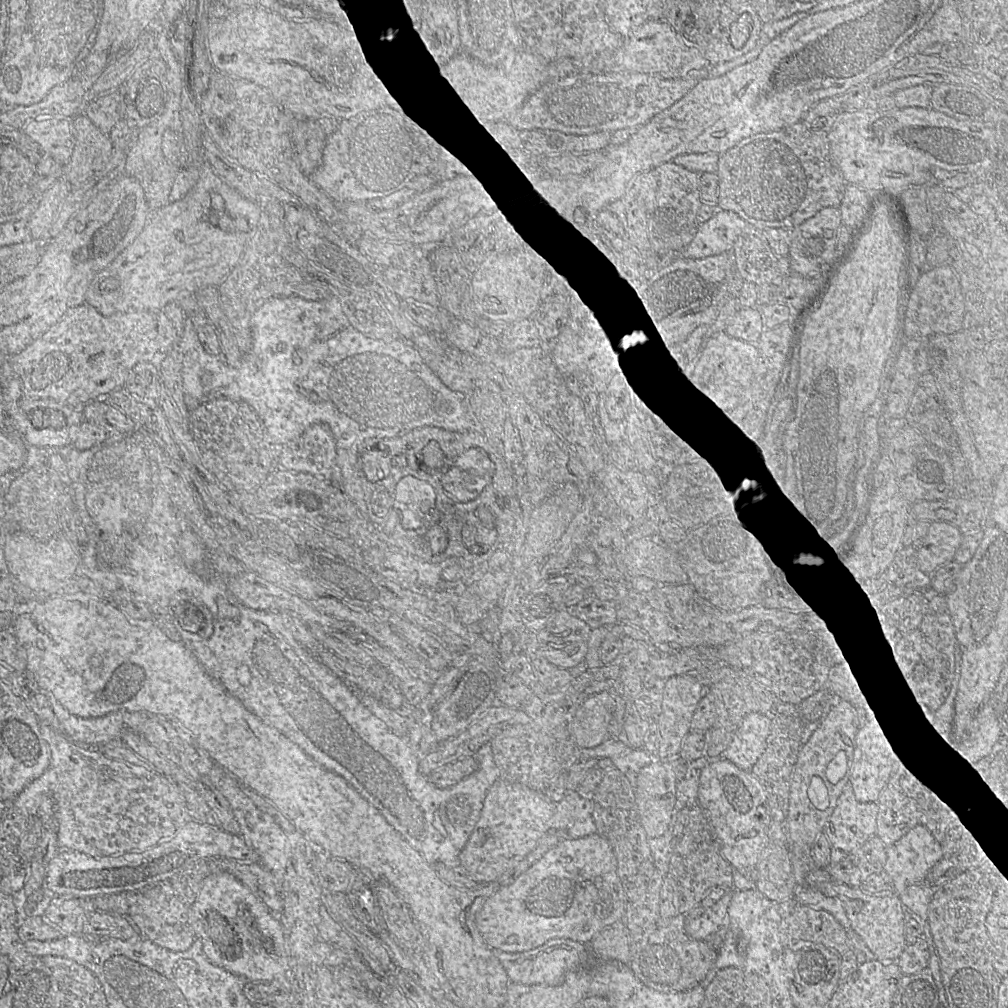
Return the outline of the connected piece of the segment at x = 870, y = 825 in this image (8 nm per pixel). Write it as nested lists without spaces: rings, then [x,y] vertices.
[[[848,782],[823,831],[832,846],[846,853],[852,852],[877,835],[878,809],[877,802],[859,802]]]

